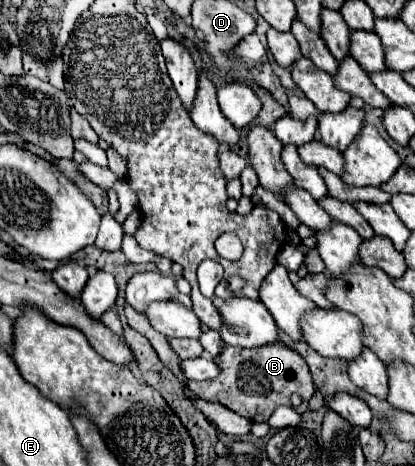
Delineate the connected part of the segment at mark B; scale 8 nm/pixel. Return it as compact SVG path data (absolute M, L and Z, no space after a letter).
M281 342L253 350L225 346L219 360L215 362L221 368L219 376L205 382L189 382L189 388L199 398L219 402L251 422L267 422L277 406L291 406L289 402L291 394L299 394L303 398L303 404L299 406L299 414L303 414L309 408L309 400L315 394L309 366L297 352L293 352Z

